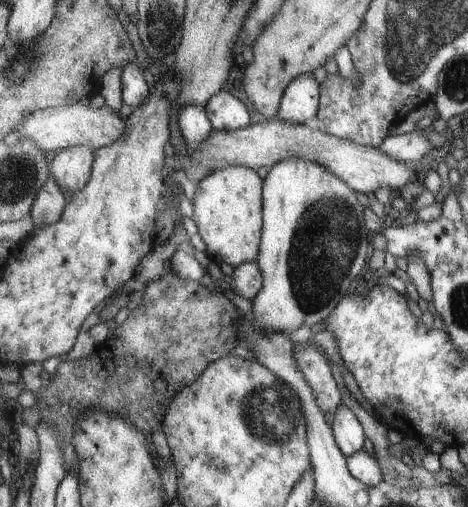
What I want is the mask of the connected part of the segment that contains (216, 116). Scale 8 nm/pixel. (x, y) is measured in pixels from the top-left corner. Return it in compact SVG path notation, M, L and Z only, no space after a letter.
M227 91L214 93L203 106L207 119L215 129L234 130L250 124L249 113L243 103Z

